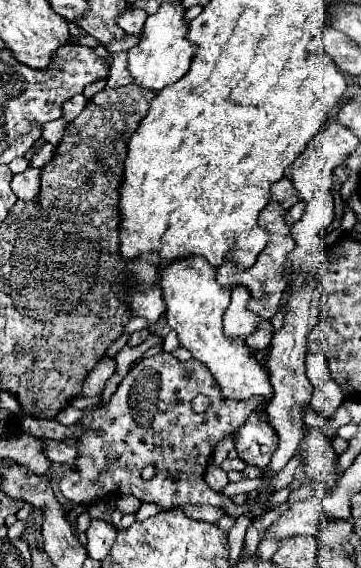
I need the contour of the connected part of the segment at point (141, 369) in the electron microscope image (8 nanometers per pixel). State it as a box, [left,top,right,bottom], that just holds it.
[59,353,263,517]

